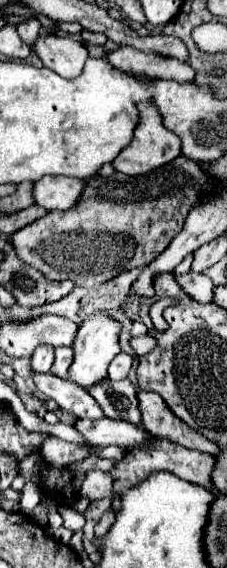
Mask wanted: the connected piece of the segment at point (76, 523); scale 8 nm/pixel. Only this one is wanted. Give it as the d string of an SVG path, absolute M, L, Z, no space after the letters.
M62 506L62 508L58 508L58 512L62 514L62 518L64 518L64 528L68 528L70 532L80 532L82 530L82 526L84 526L84 514L82 512L78 512L78 510L74 510L74 508L70 508L70 506Z

